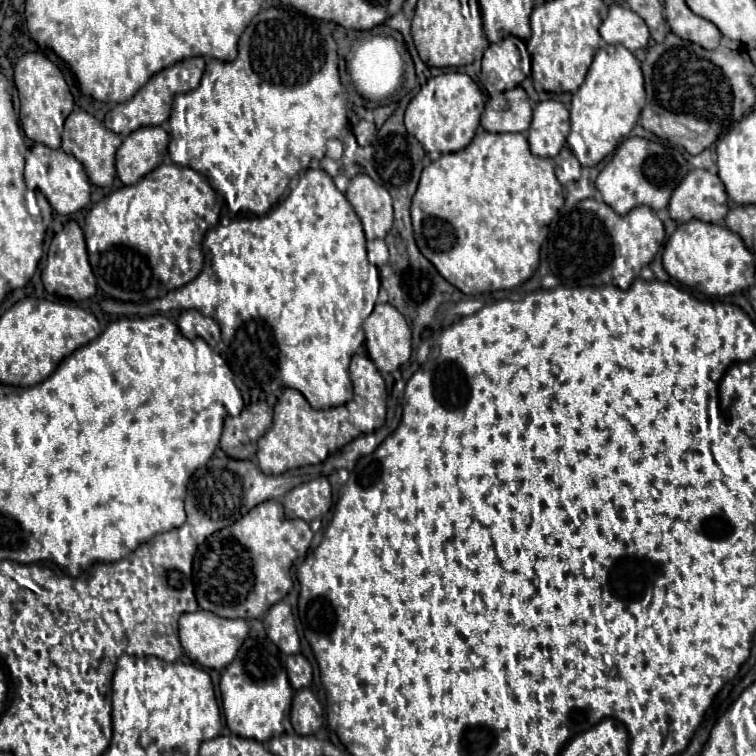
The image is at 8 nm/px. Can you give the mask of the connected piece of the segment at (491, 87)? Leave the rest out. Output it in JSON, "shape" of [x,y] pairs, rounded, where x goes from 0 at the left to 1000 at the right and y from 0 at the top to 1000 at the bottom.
{"shape":[[[673,46],[643,65],[636,81],[634,106],[648,124],[680,118],[701,97],[702,75],[696,57]]]}

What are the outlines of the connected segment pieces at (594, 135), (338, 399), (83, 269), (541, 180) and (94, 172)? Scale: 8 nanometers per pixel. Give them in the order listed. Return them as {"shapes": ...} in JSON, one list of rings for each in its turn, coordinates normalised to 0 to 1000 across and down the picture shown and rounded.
{"shapes":[[[[802,60],[791,65],[754,139],[757,176],[751,179],[751,194],[762,202],[770,221],[788,221],[802,205],[812,202],[815,192],[839,171],[852,134],[854,123],[847,81],[825,60]]],[[[407,224],[386,247],[376,269],[347,287],[315,290],[302,298],[280,300],[270,313],[270,356],[238,382],[214,396],[188,402],[139,397],[134,407],[147,415],[190,419],[226,409],[259,409],[286,419],[299,456],[299,478],[310,496],[328,515],[360,520],[373,512],[394,515],[415,541],[458,536],[466,525],[460,483],[466,470],[481,456],[481,422],[492,414],[503,382],[501,357],[484,343],[484,313],[479,295],[426,224]]],[[[101,292],[87,295],[85,303],[71,311],[66,329],[63,329],[61,353],[56,358],[56,374],[66,390],[79,390],[79,393],[98,396],[98,398],[116,396],[127,388],[127,366],[124,366],[122,353],[116,348],[116,335],[114,335],[108,303]]],[[[632,171],[616,197],[585,205],[561,221],[545,261],[548,313],[558,337],[611,388],[632,390],[638,385],[680,382],[712,356],[714,327],[725,311],[725,298],[743,271],[746,255],[733,231],[733,218],[720,208],[704,205],[690,176],[646,176]]],[[[98,147],[90,152],[90,157],[85,160],[85,172],[82,176],[81,196],[91,204],[98,205],[114,224],[116,237],[130,245],[130,247],[146,247],[151,234],[153,234],[153,221],[151,221],[151,205],[159,194],[161,184],[138,168],[138,163],[132,163],[127,155],[122,155],[119,149],[111,147]]]]}

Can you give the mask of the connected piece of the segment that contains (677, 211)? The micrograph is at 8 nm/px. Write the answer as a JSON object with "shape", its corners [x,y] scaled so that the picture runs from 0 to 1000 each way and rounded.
{"shape":[[[934,224],[910,226],[884,269],[884,282],[894,295],[913,290],[958,295],[963,276],[963,258],[952,234]]]}

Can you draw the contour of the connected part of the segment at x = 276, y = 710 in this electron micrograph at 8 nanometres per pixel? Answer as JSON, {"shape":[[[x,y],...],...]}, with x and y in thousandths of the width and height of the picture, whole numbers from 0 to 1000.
{"shape":[[[325,845],[315,869],[296,885],[291,898],[294,935],[304,967],[315,975],[336,980],[357,980],[360,975],[386,970],[384,959],[384,930],[389,914],[378,896],[376,866],[357,845]]]}

